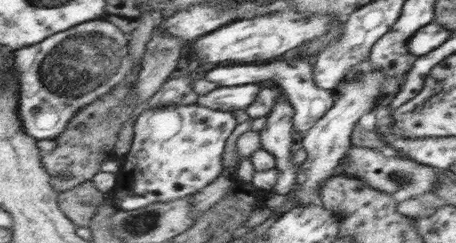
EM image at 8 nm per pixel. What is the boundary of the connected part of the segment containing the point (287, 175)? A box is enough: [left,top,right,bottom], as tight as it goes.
[259,93,296,195]

